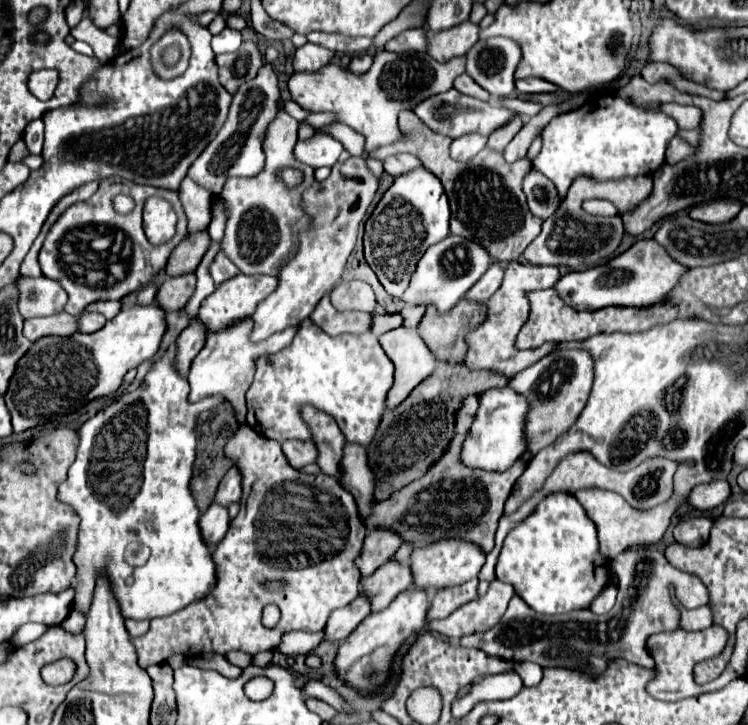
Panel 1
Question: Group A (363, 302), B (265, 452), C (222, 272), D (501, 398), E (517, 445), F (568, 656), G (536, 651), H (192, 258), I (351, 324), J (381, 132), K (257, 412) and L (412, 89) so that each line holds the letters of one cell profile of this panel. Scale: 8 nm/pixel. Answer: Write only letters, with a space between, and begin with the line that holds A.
A
B
C
D E
F G
H
I
J L
K

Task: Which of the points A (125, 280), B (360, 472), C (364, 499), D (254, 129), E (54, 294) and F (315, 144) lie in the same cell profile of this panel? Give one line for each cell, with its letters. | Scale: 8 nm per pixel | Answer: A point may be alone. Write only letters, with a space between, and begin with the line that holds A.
A
B C
D
E
F

